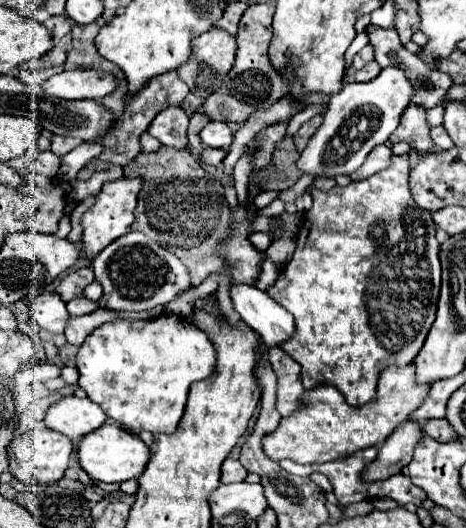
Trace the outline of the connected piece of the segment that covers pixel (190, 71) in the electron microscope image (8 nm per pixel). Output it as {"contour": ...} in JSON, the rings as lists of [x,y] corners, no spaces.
{"contour":[[[212,27],[206,33],[202,33],[200,37],[192,39],[192,53],[186,65],[182,65],[178,69],[178,77],[190,87],[190,91],[202,99],[210,97],[214,91],[220,89],[224,77],[228,75],[230,67],[234,65],[236,59],[236,51],[238,51],[238,41],[234,35],[230,35],[228,31],[224,31],[222,27]]]}

